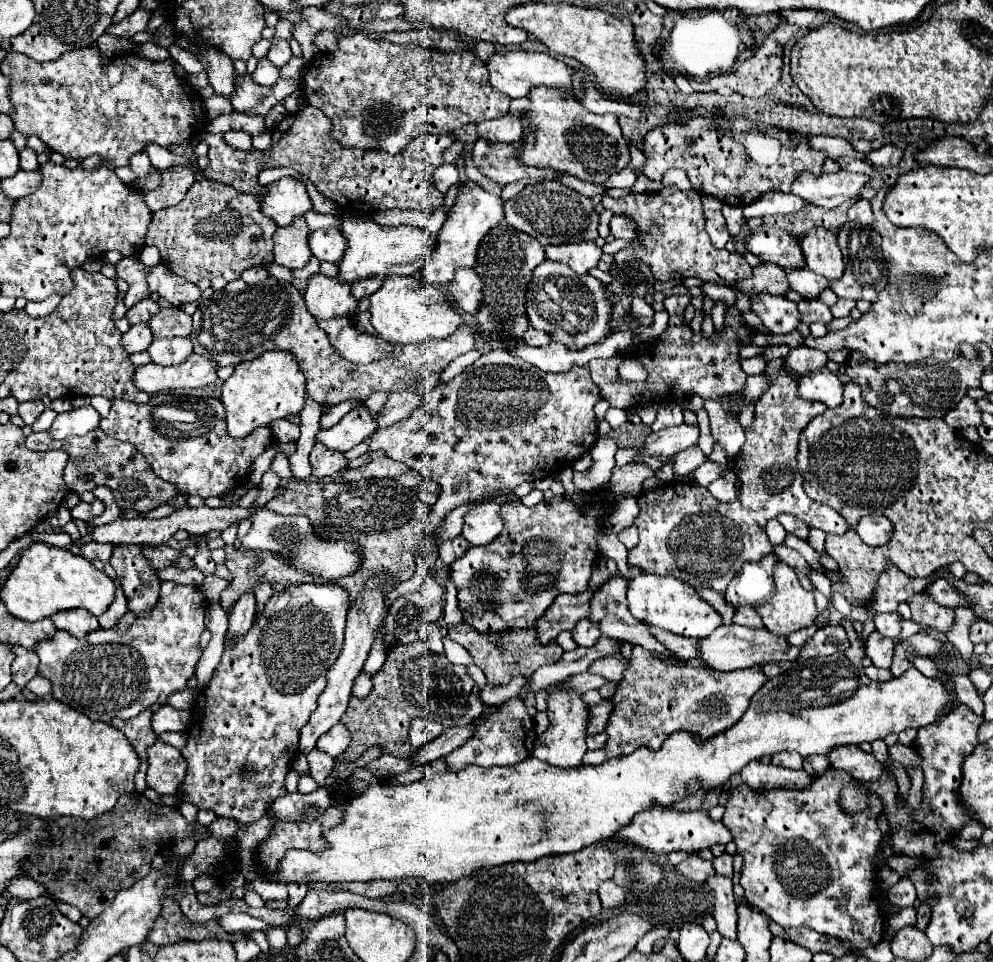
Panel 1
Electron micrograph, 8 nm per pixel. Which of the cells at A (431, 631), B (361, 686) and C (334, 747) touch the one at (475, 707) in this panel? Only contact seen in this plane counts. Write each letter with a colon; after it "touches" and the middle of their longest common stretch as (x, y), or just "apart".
A: touches (428, 647)
B: touches (367, 694)
C: touches (349, 735)

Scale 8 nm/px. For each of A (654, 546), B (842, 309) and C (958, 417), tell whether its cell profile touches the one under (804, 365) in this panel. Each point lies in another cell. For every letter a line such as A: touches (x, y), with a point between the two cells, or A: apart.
A: touches (789, 368)
B: apart
C: apart

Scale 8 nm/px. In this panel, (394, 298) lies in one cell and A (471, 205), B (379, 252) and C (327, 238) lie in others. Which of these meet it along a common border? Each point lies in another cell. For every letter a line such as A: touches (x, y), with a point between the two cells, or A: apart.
A: touches (431, 284)
B: touches (401, 275)
C: apart

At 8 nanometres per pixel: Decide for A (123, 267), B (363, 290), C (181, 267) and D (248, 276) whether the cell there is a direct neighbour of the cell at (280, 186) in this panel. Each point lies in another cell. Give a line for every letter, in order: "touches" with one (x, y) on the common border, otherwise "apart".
A: apart
B: apart
C: touches (265, 214)
D: apart

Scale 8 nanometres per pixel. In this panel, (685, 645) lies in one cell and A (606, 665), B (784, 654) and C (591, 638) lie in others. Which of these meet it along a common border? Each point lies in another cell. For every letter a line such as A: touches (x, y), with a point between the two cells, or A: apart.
A: apart
B: touches (697, 648)
C: apart

